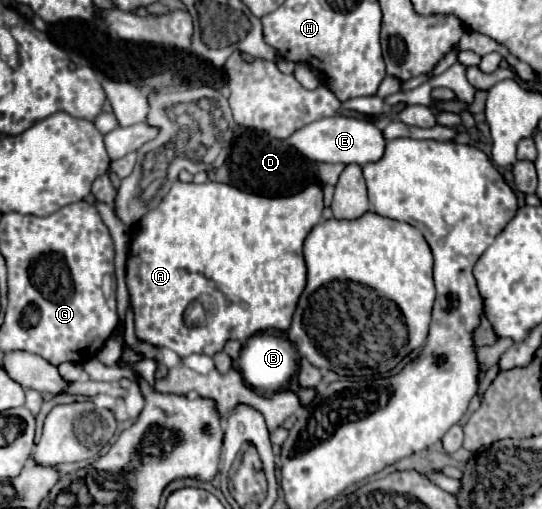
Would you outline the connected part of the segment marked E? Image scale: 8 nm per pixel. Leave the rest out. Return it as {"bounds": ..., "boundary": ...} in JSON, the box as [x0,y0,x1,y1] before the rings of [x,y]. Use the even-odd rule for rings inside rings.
{"bounds":[285,116,385,164],"boundary":[[[333,116],[333,118],[323,118],[317,122],[311,122],[299,130],[295,130],[285,144],[293,146],[297,152],[301,152],[305,158],[313,162],[327,162],[327,164],[367,164],[371,160],[379,160],[383,156],[385,140],[381,130],[367,122],[367,120],[357,120],[357,118],[347,118],[347,116]]]}

